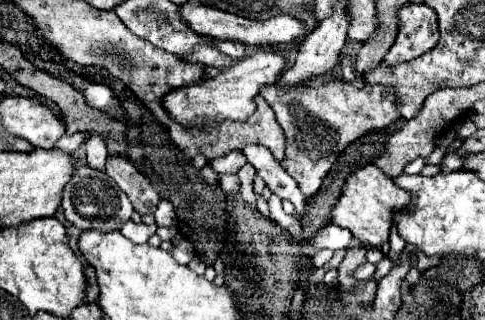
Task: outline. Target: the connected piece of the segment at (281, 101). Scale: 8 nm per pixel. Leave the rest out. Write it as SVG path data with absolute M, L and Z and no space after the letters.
M339 76L327 78L321 86L277 88L277 84L267 84L261 88L261 96L275 110L277 122L287 138L287 152L281 166L299 184L305 198L311 198L319 190L325 174L347 144L359 140L367 132L389 126L401 116L395 108L393 88L371 84L355 88Z

